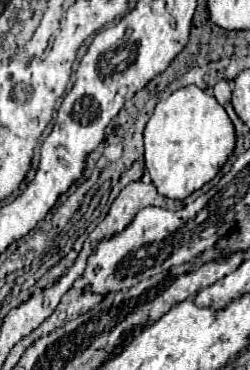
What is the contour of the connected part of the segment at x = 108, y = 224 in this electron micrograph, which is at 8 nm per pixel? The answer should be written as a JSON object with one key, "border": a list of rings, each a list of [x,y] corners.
{"border":[[[142,180],[130,182],[114,200],[108,216],[88,236],[90,242],[102,242],[104,238],[110,238],[110,236],[122,232],[134,220],[138,210],[142,210],[146,206],[164,206],[170,210],[178,210],[178,208],[182,208],[182,202],[160,196],[152,182],[148,182],[148,184]]]}

